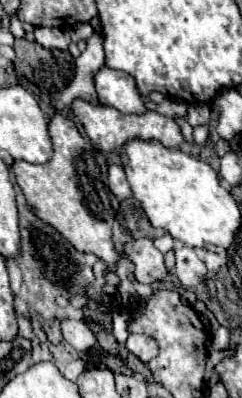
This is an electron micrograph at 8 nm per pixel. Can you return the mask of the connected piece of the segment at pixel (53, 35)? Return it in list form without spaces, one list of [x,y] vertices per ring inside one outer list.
[[[36,27],[34,29],[36,41],[46,49],[60,49],[66,51],[70,47],[70,33],[58,27]]]

